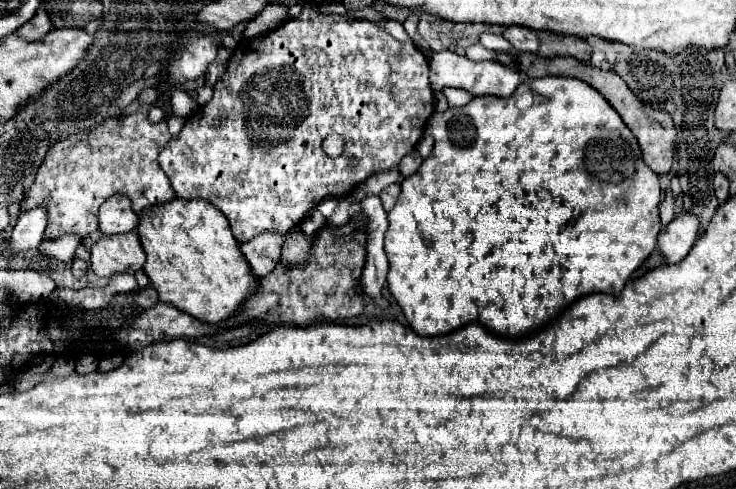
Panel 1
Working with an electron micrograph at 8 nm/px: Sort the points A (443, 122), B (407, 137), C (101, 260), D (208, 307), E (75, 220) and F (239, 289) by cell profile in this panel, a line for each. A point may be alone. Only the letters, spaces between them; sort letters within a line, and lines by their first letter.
A
B
C
D F
E

